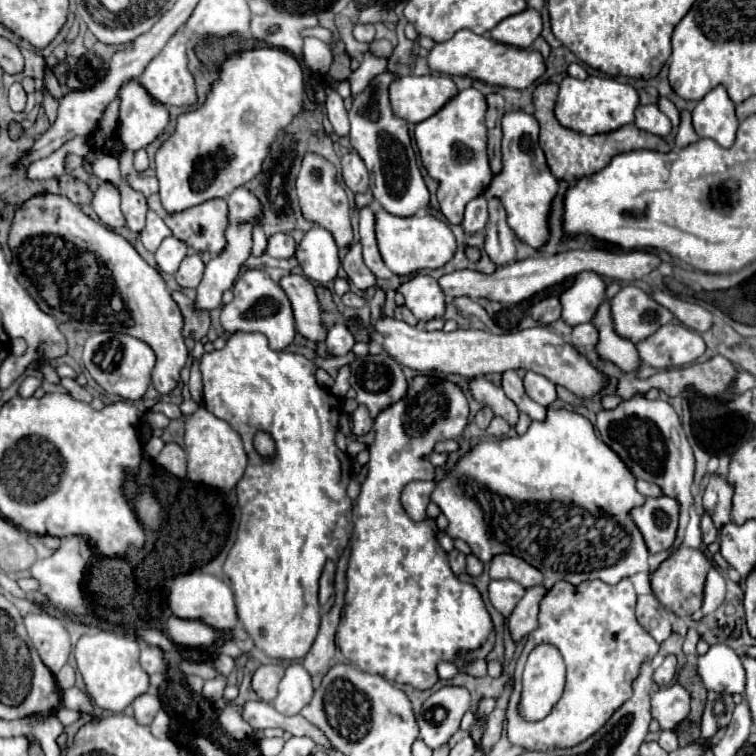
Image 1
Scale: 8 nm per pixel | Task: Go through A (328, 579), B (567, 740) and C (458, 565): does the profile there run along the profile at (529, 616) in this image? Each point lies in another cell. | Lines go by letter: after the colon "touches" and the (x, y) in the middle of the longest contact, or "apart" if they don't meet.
A: apart
B: touches (537, 615)
C: apart

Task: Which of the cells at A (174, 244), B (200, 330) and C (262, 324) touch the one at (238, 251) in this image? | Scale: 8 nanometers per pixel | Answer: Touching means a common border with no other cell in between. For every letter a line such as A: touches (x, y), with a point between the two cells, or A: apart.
A: apart
B: touches (196, 306)
C: touches (234, 281)

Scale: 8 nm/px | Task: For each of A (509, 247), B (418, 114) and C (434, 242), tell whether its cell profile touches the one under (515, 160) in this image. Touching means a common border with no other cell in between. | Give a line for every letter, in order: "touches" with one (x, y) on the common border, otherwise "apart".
A: touches (506, 217)
B: apart
C: apart

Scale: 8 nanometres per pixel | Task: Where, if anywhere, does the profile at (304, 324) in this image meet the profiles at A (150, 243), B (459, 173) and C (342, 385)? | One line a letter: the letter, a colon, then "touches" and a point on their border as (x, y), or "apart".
A: apart
B: apart
C: apart

